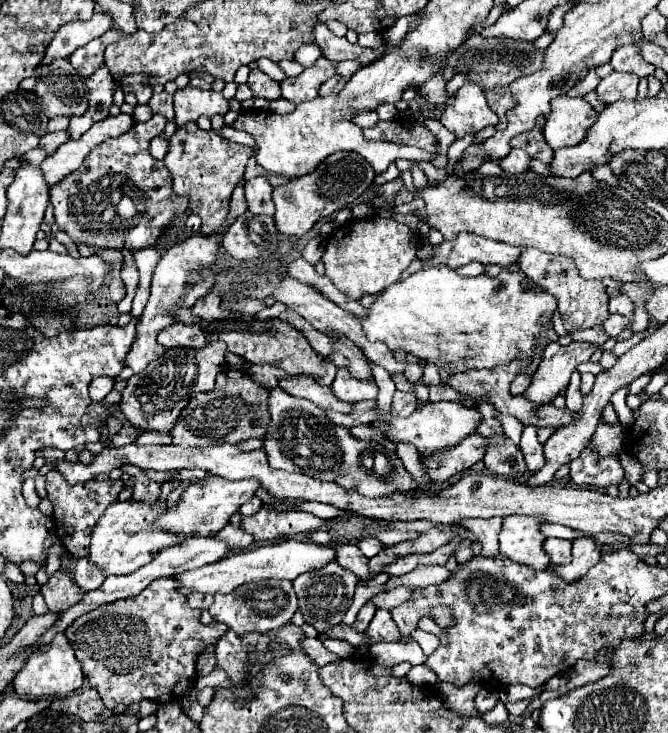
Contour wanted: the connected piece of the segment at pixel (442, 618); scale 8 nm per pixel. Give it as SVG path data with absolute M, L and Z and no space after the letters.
M435 607L435 609L431 609L429 617L431 617L441 629L449 629L449 627L455 623L455 619L451 617L451 609L443 609L443 607Z

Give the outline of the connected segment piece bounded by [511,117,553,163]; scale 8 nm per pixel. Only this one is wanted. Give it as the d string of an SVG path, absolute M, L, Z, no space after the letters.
M539 117L537 125L531 131L521 133L511 139L511 147L523 149L531 159L549 163L553 159L553 149L547 145L547 141L543 137L543 125L545 125L545 117Z

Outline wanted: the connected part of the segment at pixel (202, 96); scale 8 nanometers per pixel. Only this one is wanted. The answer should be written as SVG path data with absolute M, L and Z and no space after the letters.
M191 85L175 91L177 127L183 127L189 121L197 121L201 115L213 117L213 115L225 115L227 111L229 111L229 103L217 91L205 91Z

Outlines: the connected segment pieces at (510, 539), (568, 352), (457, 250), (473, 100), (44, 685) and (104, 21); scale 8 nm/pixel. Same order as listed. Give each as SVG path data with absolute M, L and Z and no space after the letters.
M525 515L505 517L503 527L499 531L501 553L533 569L547 569L551 557L547 557L543 549L543 541L547 539L541 533L543 523L547 521L541 517L525 517Z
M571 341L567 347L559 343L549 343L543 351L543 359L537 373L533 375L531 385L523 395L535 405L551 403L553 397L569 385L569 377L577 369L577 365L589 361L595 351L595 343Z
M461 233L453 241L443 241L441 245L435 245L433 255L423 261L423 267L447 263L447 267L457 269L471 261L481 261L483 265L499 263L501 267L507 267L511 263L517 263L519 253L519 247L497 243L473 233Z
M465 83L445 107L441 115L445 129L455 133L457 139L473 135L487 125L497 125L499 117L489 109L485 93L475 83Z
M59 633L55 637L55 641L51 645L47 645L47 649L31 655L27 659L25 667L13 679L15 691L21 697L33 699L33 701L39 701L39 699L45 699L45 697L51 697L51 695L67 695L67 693L81 689L81 685L83 685L81 665L75 659L75 653L73 653L73 649L71 649L71 645L69 645L69 641L63 633Z
M95 13L93 19L89 21L73 21L63 25L55 33L55 39L51 41L51 45L47 47L43 63L51 63L55 59L69 59L75 49L101 37L111 27L113 27L113 19L107 13Z

